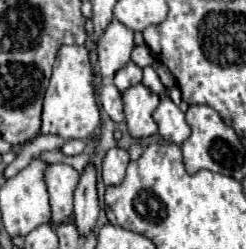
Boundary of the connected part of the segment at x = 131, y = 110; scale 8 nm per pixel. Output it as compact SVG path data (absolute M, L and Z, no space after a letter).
M134 84L122 92L122 100L124 100L128 132L134 138L152 136L158 132L158 124L152 118L152 112L160 102L158 94L154 94L144 84Z

